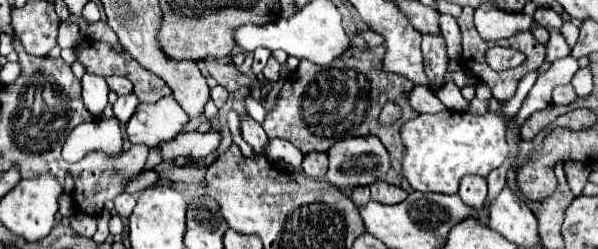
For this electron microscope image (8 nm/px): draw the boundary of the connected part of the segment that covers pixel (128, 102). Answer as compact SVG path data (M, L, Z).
M129 94L129 96L121 96L121 98L117 98L117 102L113 104L113 118L117 118L121 124L127 124L129 118L133 116L137 104L139 104L139 100L135 98L135 94Z

